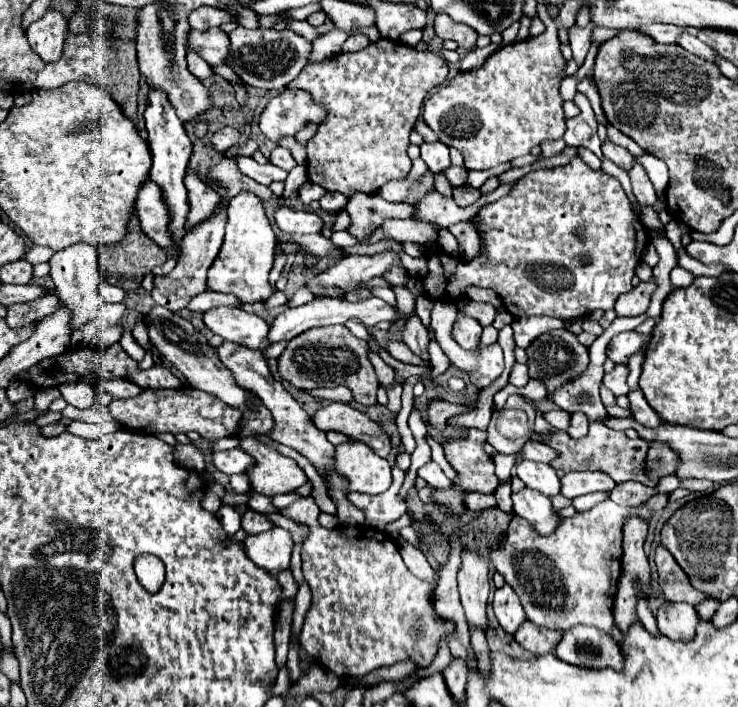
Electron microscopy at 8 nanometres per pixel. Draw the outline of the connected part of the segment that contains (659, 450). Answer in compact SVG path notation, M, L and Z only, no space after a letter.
M650 443L646 465L648 465L648 475L650 477L674 475L676 453L668 445L664 445L664 443Z

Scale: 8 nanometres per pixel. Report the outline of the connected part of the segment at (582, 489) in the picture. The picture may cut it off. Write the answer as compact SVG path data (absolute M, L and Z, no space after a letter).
M590 471L590 473L566 473L562 479L562 495L568 499L574 499L578 495L594 493L594 491L612 491L614 481L602 473L602 471Z

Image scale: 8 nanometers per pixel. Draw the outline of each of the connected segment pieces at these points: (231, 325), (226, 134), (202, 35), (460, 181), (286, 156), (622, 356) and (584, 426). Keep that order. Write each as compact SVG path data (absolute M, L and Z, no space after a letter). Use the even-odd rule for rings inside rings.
M212 307L202 313L202 321L214 335L220 335L226 341L238 341L258 351L264 351L270 345L266 339L268 329L262 329L262 325L268 323L242 307Z
M222 127L222 129L218 129L218 131L210 137L212 147L214 147L216 151L228 151L230 147L234 147L234 145L238 143L238 139L240 139L240 133L238 133L236 129L232 129L232 127Z
M210 27L206 31L190 29L186 49L196 51L210 65L224 65L230 51L230 39L220 27Z
M454 166L442 171L450 183L454 186L462 186L467 183L468 171L465 168Z
M274 147L272 153L270 153L270 161L272 161L272 165L276 165L276 167L280 167L284 171L290 171L296 165L292 153L286 147Z
M636 331L618 333L618 335L614 335L612 341L608 343L606 355L608 355L608 359L612 359L614 363L628 363L630 355L634 355L648 337L650 337L650 335L640 335L640 333L636 333Z
M576 411L576 413L570 413L570 427L566 429L566 433L574 439L580 439L588 433L588 417L582 413L582 411Z

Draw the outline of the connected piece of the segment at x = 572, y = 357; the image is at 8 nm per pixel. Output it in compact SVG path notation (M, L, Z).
M558 329L558 331L550 331L542 337L538 337L528 349L528 369L530 369L530 377L532 379L540 379L546 383L548 391L552 393L556 387L572 381L574 377L578 377L582 371L586 371L588 367L588 349L584 345L578 343L578 337L574 333L570 333L568 329Z

